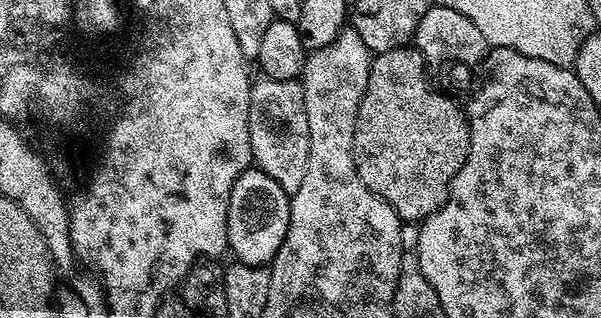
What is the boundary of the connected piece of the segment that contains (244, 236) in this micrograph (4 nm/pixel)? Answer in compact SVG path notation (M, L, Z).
M259 169L244 171L238 177L231 189L227 209L227 241L229 251L237 254L234 255L236 262L252 267L272 264L283 245L283 237L287 237L290 198L279 181L271 181L271 177Z

